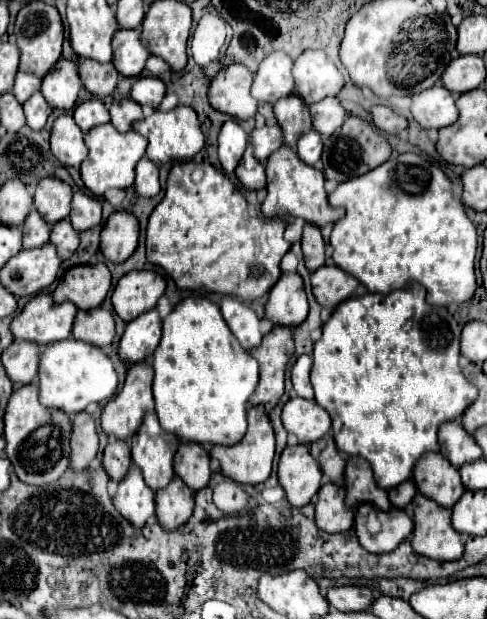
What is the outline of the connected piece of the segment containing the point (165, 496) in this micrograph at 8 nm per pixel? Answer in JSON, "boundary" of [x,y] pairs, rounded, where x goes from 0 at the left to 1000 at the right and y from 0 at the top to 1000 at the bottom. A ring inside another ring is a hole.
{"boundary":[[[368,769],[318,798],[318,830],[339,856],[363,856],[396,830],[396,795]]]}

